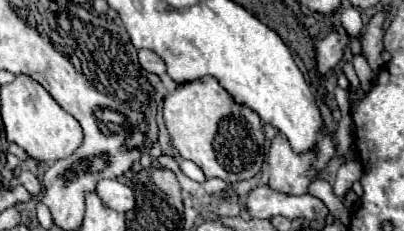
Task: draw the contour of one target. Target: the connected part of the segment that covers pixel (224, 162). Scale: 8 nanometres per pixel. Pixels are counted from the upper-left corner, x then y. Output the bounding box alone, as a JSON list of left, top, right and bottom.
[164,76,264,184]

